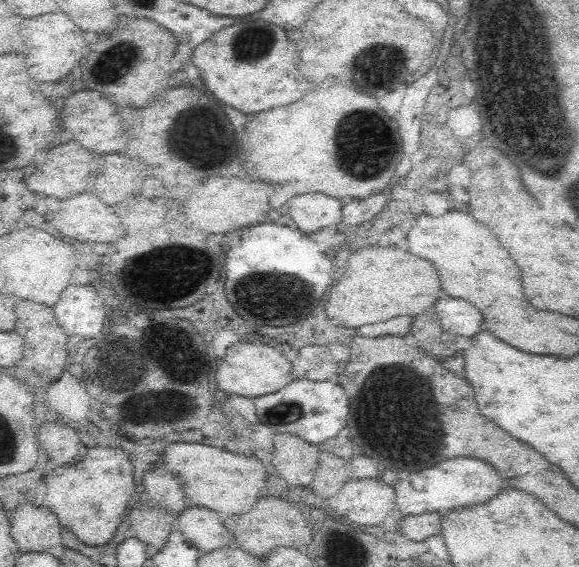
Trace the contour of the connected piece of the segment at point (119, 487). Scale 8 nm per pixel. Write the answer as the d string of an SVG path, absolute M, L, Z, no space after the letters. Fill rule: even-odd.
M95 443L88 449L81 461L71 466L57 465L49 477L45 477L47 473L40 475L42 483L47 487L42 505L53 512L61 527L76 536L81 544L101 547L114 539L117 527L126 515L127 504L135 491L135 475L133 465L123 451L99 449Z

